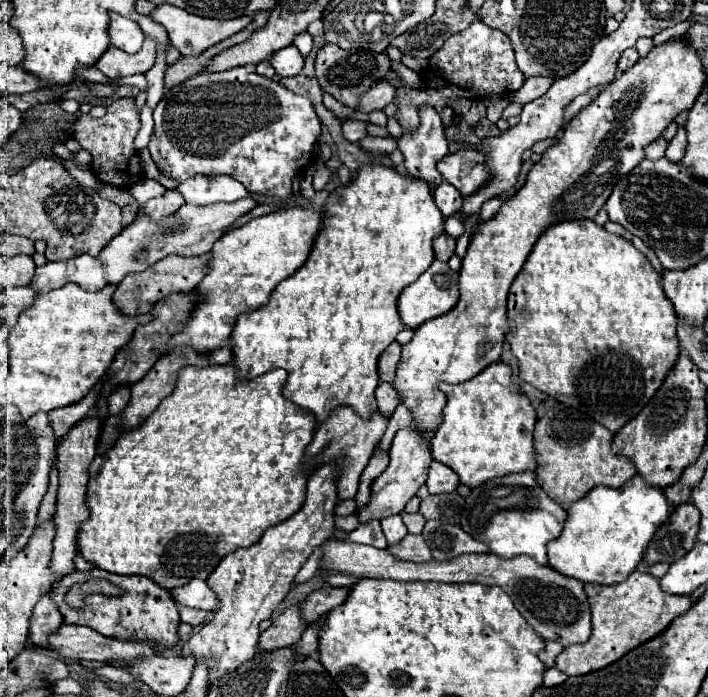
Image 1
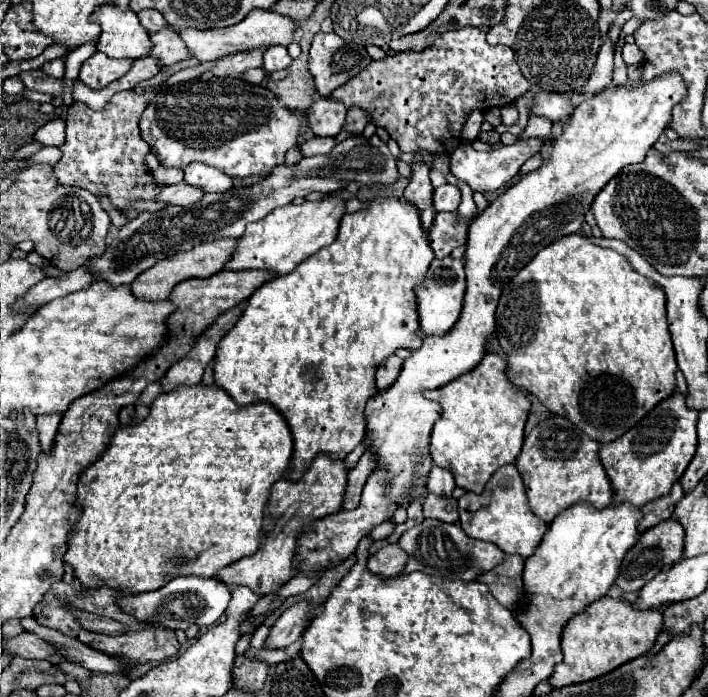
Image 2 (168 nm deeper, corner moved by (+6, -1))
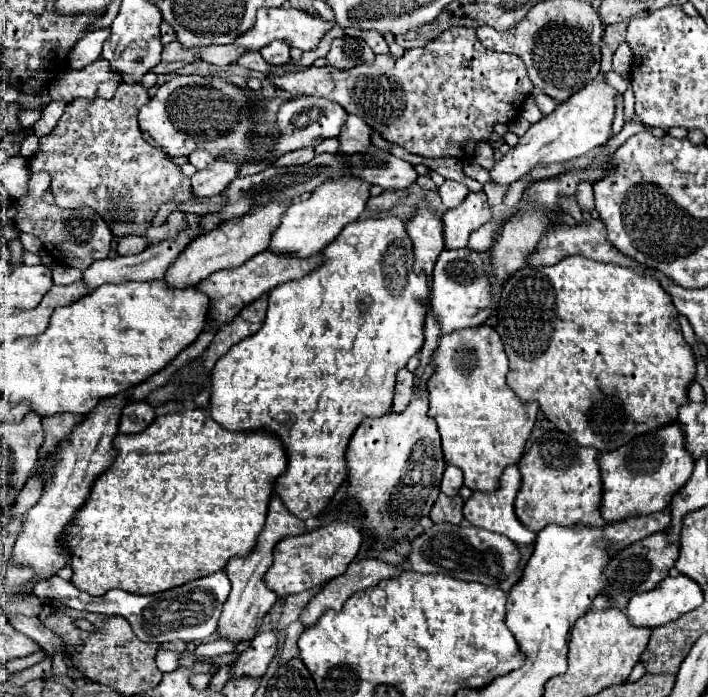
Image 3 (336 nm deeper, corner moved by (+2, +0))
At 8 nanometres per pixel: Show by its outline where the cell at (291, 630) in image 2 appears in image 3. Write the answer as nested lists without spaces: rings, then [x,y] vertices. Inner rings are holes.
[[[260,632],[252,638],[252,644],[246,652],[240,654],[240,658],[232,664],[234,678],[240,678],[240,674],[266,674],[268,664],[272,662],[274,654],[278,652],[278,636],[276,632]]]

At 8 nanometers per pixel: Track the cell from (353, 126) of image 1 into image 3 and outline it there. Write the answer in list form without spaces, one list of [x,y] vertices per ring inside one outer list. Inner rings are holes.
[[[308,146],[308,148],[298,148],[298,150],[292,150],[284,156],[280,156],[276,160],[276,166],[292,166],[292,164],[306,164],[314,158],[314,148]]]

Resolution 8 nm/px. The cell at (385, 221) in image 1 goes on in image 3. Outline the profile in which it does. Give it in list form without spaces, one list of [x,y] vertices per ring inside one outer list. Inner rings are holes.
[[[366,218],[366,220],[356,220],[352,224],[348,224],[342,234],[324,248],[322,252],[322,262],[318,268],[314,268],[310,274],[306,274],[304,278],[296,280],[296,282],[286,282],[280,284],[276,288],[272,288],[268,292],[268,310],[266,310],[266,318],[260,326],[260,330],[244,340],[240,340],[238,344],[234,344],[214,366],[212,370],[212,412],[210,416],[222,424],[226,430],[256,430],[256,428],[264,428],[274,432],[276,436],[280,436],[282,444],[286,446],[286,456],[288,456],[288,470],[274,482],[274,492],[280,494],[280,498],[284,498],[284,504],[288,506],[288,510],[292,510],[292,514],[296,514],[300,520],[306,520],[310,516],[320,514],[328,500],[334,496],[336,488],[344,482],[348,468],[346,468],[346,448],[348,442],[356,430],[356,426],[362,422],[362,418],[370,416],[370,418],[378,418],[390,412],[392,408],[392,386],[394,386],[394,378],[396,372],[400,368],[406,366],[406,362],[422,348],[424,344],[424,320],[426,320],[426,312],[428,306],[424,300],[428,300],[428,276],[424,272],[416,274],[414,272],[414,250],[412,250],[412,240],[406,232],[406,226],[400,218]],[[400,248],[406,248],[406,262],[404,262],[404,270],[400,270],[400,264],[396,264],[396,260],[400,258]]]

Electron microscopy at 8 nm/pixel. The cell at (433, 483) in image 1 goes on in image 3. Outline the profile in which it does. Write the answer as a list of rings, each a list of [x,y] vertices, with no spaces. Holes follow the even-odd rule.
[[[446,466],[440,490],[444,494],[448,494],[448,496],[456,496],[458,490],[460,490],[460,486],[462,486],[462,472],[456,466]]]

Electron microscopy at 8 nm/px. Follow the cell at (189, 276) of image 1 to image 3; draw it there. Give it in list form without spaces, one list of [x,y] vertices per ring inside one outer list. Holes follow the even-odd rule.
[[[288,204],[284,206],[264,206],[264,210],[256,210],[252,218],[240,218],[240,222],[224,222],[220,230],[212,230],[212,234],[204,234],[194,238],[176,258],[176,262],[170,264],[170,268],[164,274],[164,282],[168,288],[188,288],[196,286],[196,282],[202,282],[210,274],[222,270],[222,268],[238,268],[252,256],[264,252],[264,246],[268,246],[268,234],[276,228],[276,222],[280,222],[280,214],[284,214]]]

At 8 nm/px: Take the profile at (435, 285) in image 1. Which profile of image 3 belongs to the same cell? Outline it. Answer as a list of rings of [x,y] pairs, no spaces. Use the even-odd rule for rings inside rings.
[[[468,248],[442,250],[432,272],[432,294],[430,306],[440,326],[440,334],[452,334],[470,326],[480,326],[492,314],[490,282],[484,272],[484,262],[478,252]]]

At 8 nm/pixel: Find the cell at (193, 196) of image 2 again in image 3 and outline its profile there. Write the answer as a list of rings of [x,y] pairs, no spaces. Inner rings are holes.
[[[218,158],[214,170],[196,172],[196,174],[190,178],[190,180],[192,180],[192,194],[194,194],[196,198],[216,196],[216,194],[220,194],[220,190],[224,190],[224,186],[228,186],[228,182],[234,180],[236,174],[238,174],[236,164],[224,162],[224,158]]]

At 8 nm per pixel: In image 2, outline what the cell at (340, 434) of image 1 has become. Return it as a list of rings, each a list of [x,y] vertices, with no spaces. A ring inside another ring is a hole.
[[[318,455],[300,481],[296,483],[290,479],[276,481],[270,491],[268,505],[264,509],[264,515],[266,515],[264,543],[260,543],[260,549],[252,557],[244,557],[224,567],[218,573],[220,581],[224,581],[226,585],[236,583],[236,585],[252,587],[252,591],[260,591],[260,597],[270,595],[278,591],[280,585],[288,583],[292,577],[290,565],[292,565],[296,539],[300,531],[312,521],[318,521],[326,515],[340,511],[342,497],[346,491],[346,477],[348,477],[348,471],[344,467],[344,461],[332,461],[326,455]]]

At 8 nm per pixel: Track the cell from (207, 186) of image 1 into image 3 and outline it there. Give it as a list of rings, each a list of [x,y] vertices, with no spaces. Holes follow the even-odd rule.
[[[196,150],[194,154],[188,156],[188,160],[190,160],[190,164],[194,164],[198,170],[204,170],[204,168],[210,168],[216,158],[212,158],[212,156],[210,156],[208,152],[204,152],[204,150]]]

